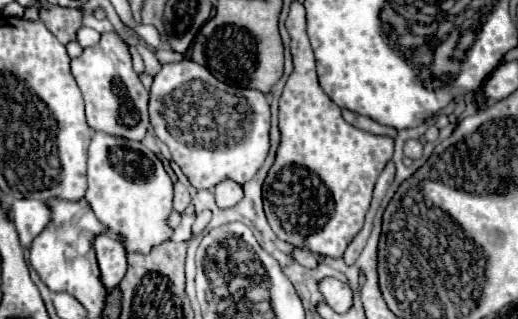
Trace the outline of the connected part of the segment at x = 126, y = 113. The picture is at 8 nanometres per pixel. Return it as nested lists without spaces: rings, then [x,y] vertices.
[[[117,32],[103,34],[97,46],[85,48],[79,58],[73,58],[71,72],[81,88],[85,100],[87,124],[93,130],[101,130],[113,136],[123,136],[129,140],[145,138],[149,130],[149,116],[147,116],[149,92],[143,88],[139,76],[135,74],[127,44]]]

